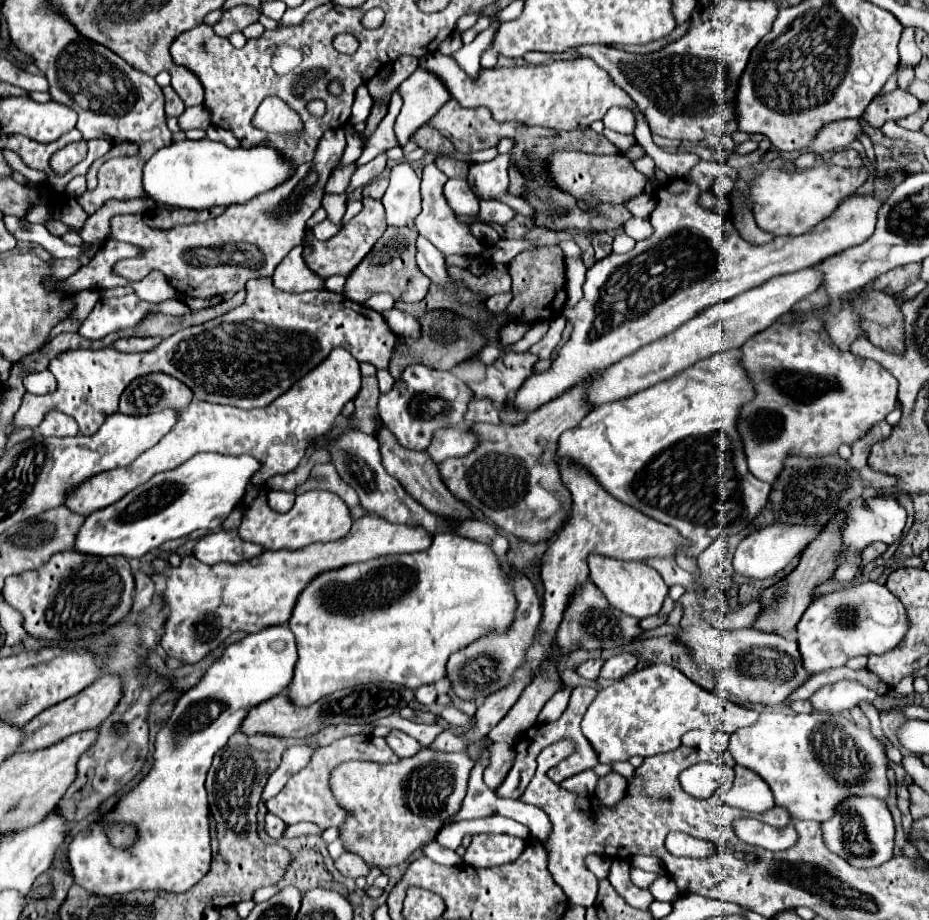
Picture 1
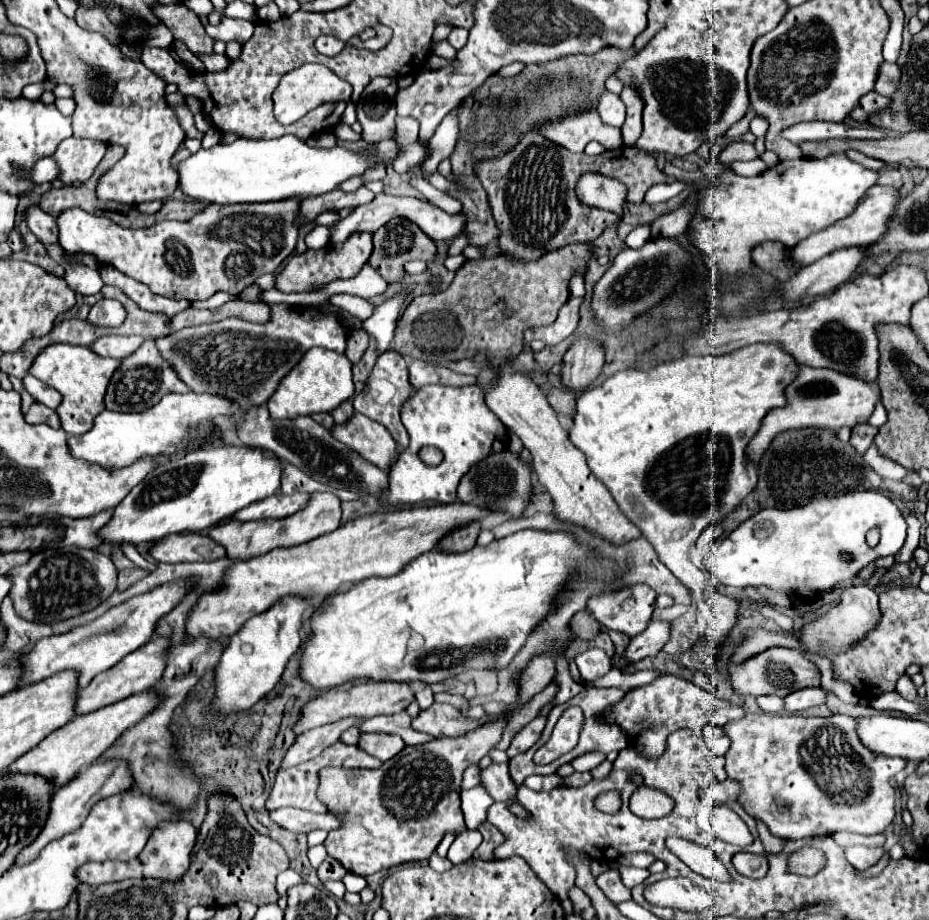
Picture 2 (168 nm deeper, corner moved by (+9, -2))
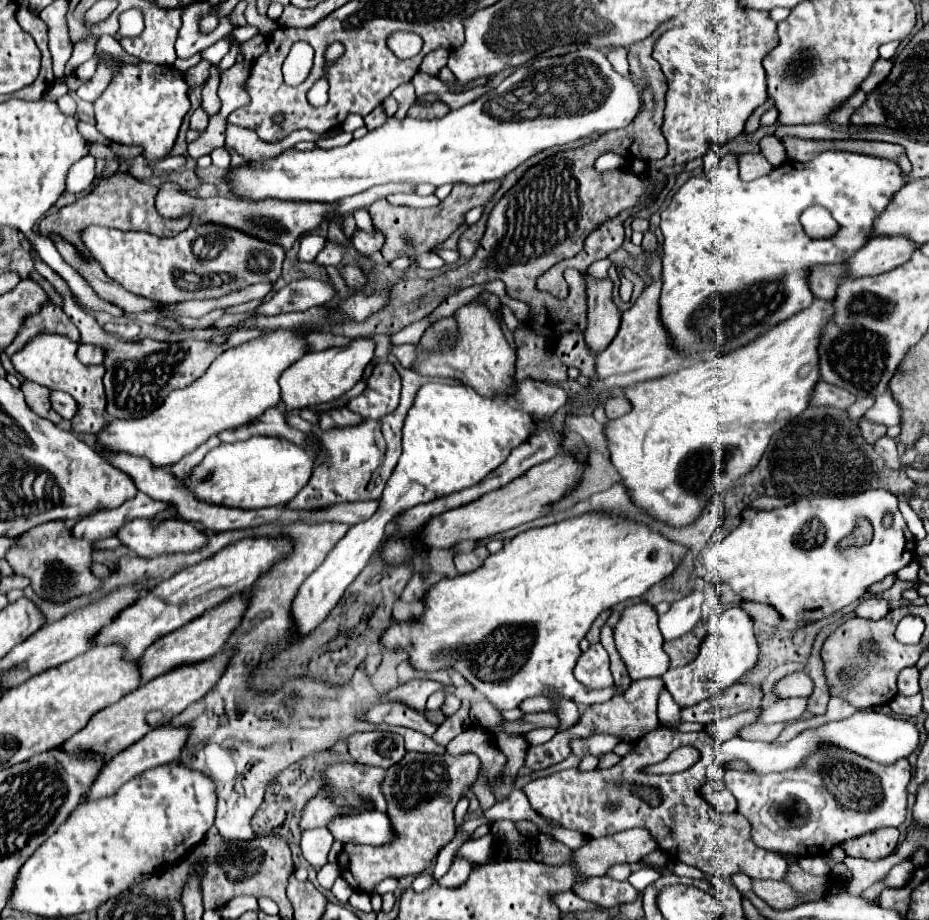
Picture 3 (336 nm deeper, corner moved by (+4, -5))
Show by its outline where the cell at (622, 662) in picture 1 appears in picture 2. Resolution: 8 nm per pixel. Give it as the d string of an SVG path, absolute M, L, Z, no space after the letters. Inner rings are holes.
M653 619L643 633L639 633L637 637L631 639L631 643L627 645L627 649L621 655L615 655L611 659L611 665L629 667L631 663L637 663L645 657L653 657L663 649L667 639L669 639L669 623Z

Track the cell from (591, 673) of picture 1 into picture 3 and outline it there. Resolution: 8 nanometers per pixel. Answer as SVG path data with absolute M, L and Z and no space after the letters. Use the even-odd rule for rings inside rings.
M600 642L590 644L590 648L578 656L574 676L576 680L580 680L580 684L584 684L590 690L610 688L614 684L608 652L602 648Z

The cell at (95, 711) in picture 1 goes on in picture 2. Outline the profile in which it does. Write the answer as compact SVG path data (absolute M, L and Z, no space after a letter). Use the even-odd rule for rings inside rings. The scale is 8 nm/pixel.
M153 635L151 641L147 641L145 645L141 645L139 649L135 649L133 653L129 653L127 657L123 657L117 665L113 665L111 669L99 673L83 691L79 691L79 695L75 697L75 715L79 717L81 713L93 713L95 709L107 707L111 703L117 703L125 697L131 697L135 693L147 691L151 689L155 683L161 681L161 673L165 667L165 645L167 639Z

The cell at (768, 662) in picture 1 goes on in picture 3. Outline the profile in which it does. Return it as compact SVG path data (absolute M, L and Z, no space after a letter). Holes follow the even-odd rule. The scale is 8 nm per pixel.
M794 672L778 682L776 692L780 698L808 698L812 694L812 688L814 684L806 672Z

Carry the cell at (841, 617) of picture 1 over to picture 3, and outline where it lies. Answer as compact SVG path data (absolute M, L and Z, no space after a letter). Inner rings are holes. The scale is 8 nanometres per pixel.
M868 598L856 608L856 614L868 620L880 620L888 612L890 612L890 606L888 606L888 600L884 598Z

